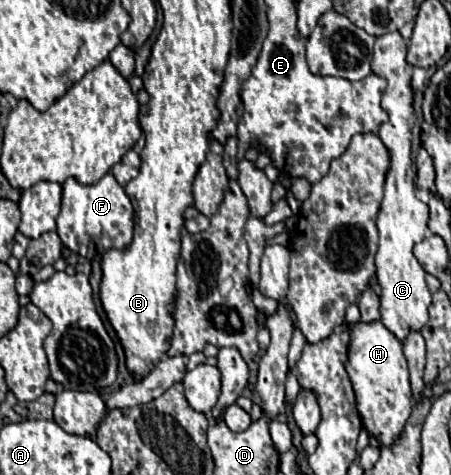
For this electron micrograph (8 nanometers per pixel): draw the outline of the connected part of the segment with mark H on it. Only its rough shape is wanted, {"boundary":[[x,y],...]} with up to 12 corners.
{"boundary":[[354,323],[346,371],[364,429],[394,443],[412,411],[400,339]]}

